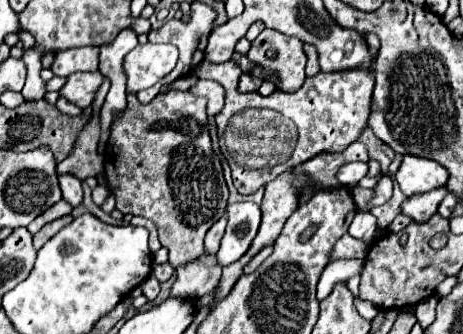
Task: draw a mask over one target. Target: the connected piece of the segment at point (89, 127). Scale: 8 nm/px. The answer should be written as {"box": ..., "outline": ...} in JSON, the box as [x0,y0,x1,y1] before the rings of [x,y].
{"box":[57,78,110,180],"outline":[[[104,78],[103,81],[91,105],[93,108],[91,120],[79,132],[73,152],[57,166],[57,172],[73,172],[81,180],[103,172],[103,156],[97,152],[100,134],[100,126],[97,122],[100,119],[101,106],[110,88],[110,80]]]}

